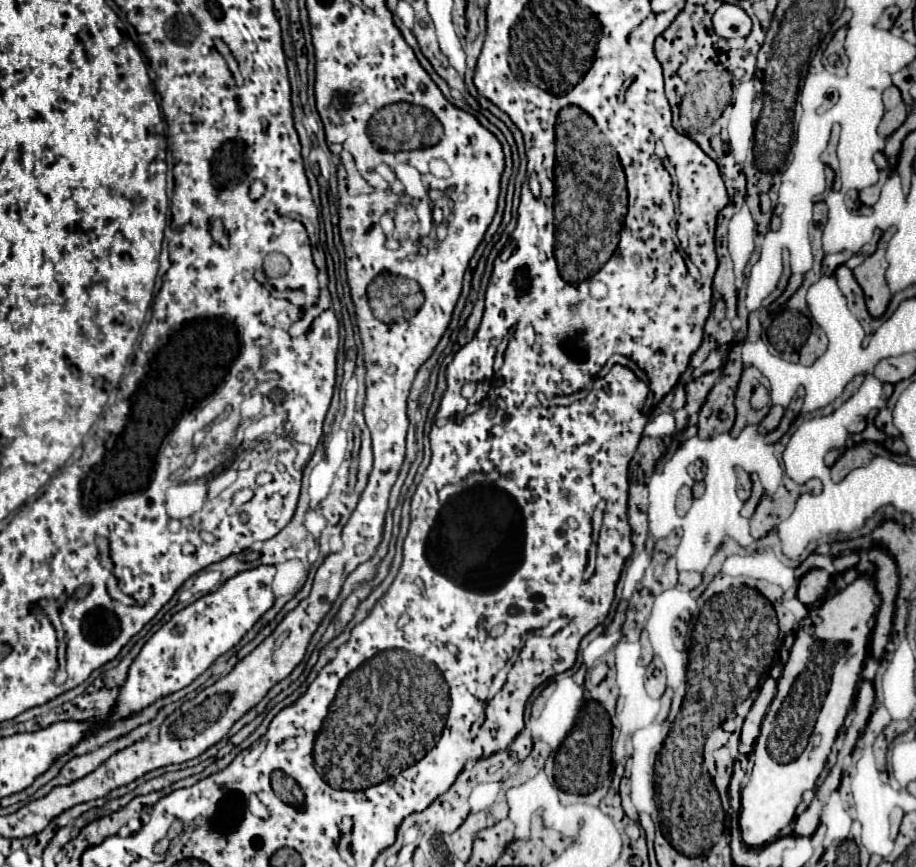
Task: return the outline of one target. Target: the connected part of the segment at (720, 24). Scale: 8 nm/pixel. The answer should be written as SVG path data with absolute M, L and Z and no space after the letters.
M721 5L713 15L713 29L723 39L747 37L751 31L751 19L737 5Z

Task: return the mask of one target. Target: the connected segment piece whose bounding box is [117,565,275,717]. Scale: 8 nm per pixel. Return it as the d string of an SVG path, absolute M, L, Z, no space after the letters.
M261 565L251 571L237 573L225 581L217 591L203 595L183 611L175 613L141 649L125 685L119 691L117 717L125 717L131 711L139 711L155 699L187 687L197 679L219 655L235 647L241 637L255 625L275 601L271 584L275 567Z

